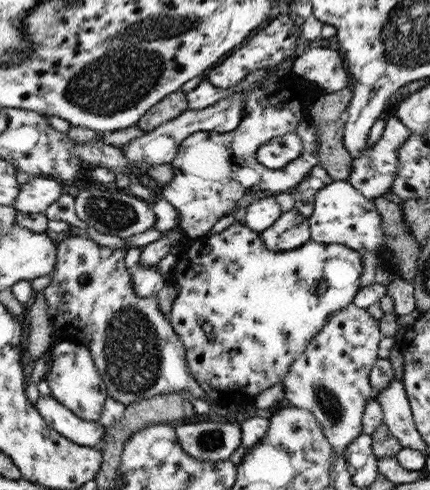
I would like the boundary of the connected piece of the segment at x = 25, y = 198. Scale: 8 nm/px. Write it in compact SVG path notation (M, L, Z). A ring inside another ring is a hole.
M30 177L19 187L13 208L26 214L42 213L61 195L61 187L53 177Z

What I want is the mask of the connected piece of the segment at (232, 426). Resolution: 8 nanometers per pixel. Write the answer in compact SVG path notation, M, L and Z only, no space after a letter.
M231 420L186 423L174 430L179 448L195 460L227 460L240 445L240 426Z

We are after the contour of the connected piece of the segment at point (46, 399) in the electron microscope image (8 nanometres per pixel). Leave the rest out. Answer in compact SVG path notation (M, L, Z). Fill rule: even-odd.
M50 395L39 396L35 406L45 424L73 444L84 447L100 444L103 427L96 421L81 420Z

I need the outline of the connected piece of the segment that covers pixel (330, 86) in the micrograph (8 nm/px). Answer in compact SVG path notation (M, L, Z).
M301 48L292 63L292 72L303 80L317 85L323 92L332 93L346 84L342 60L332 48Z

